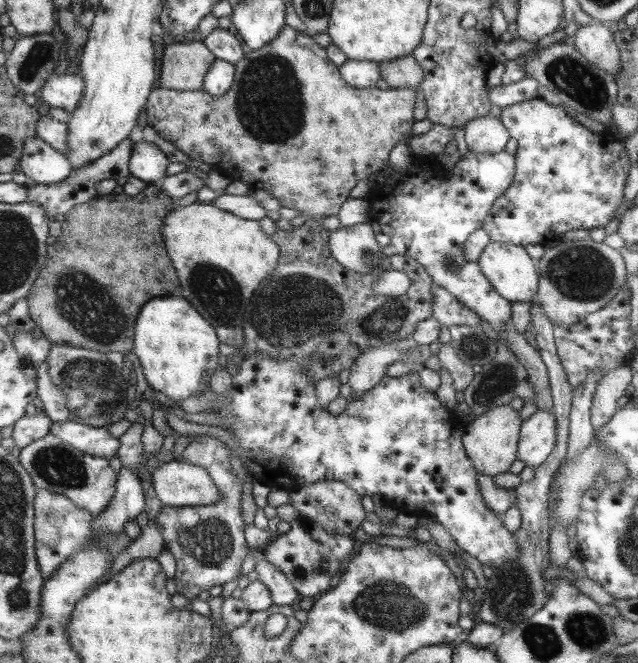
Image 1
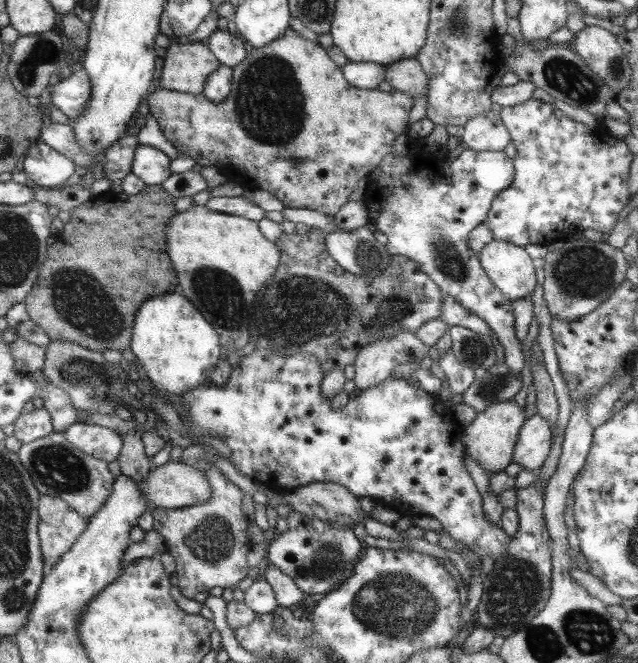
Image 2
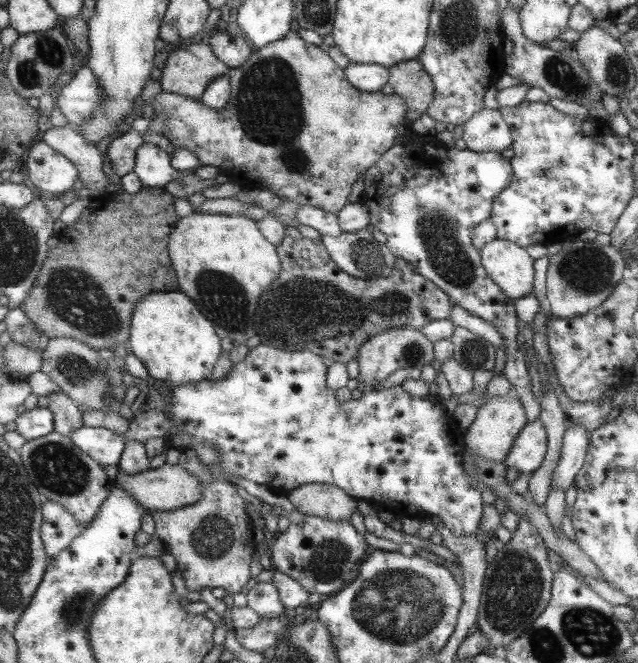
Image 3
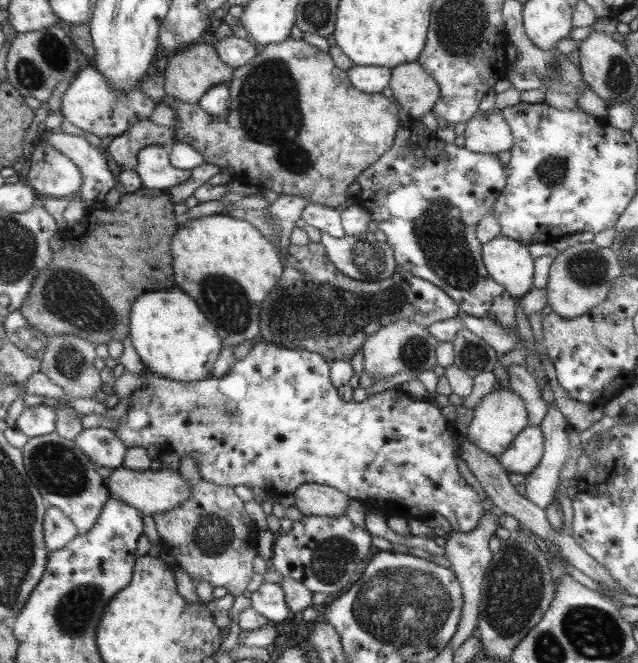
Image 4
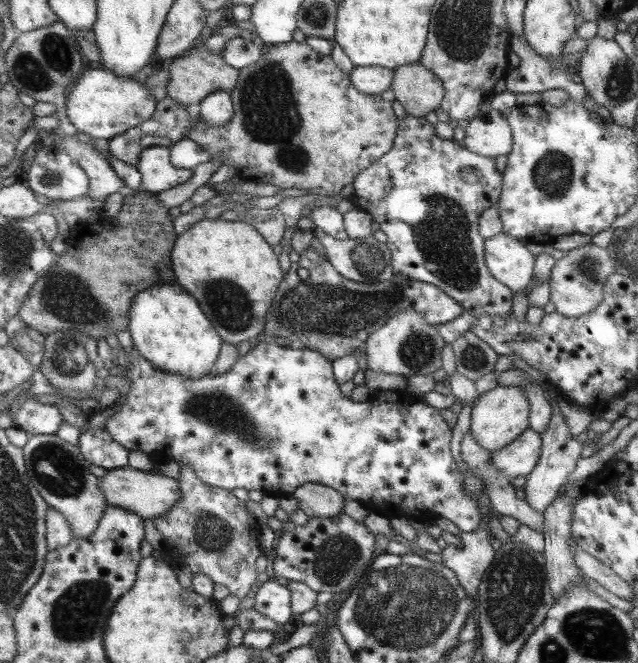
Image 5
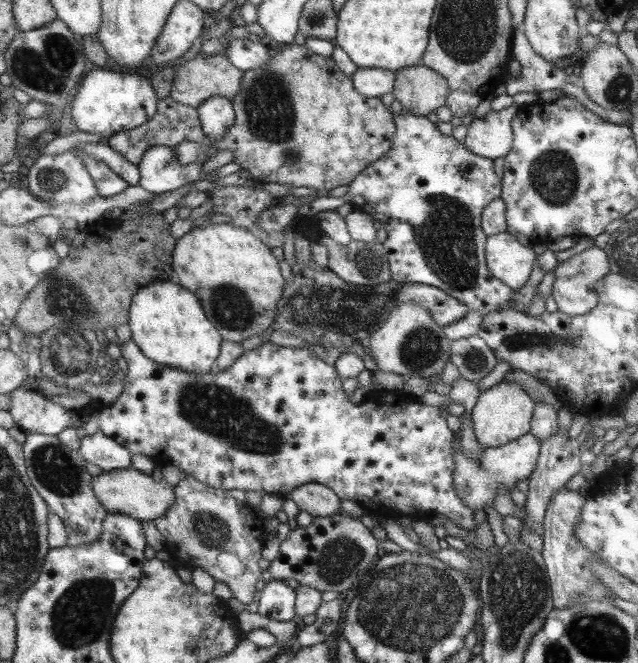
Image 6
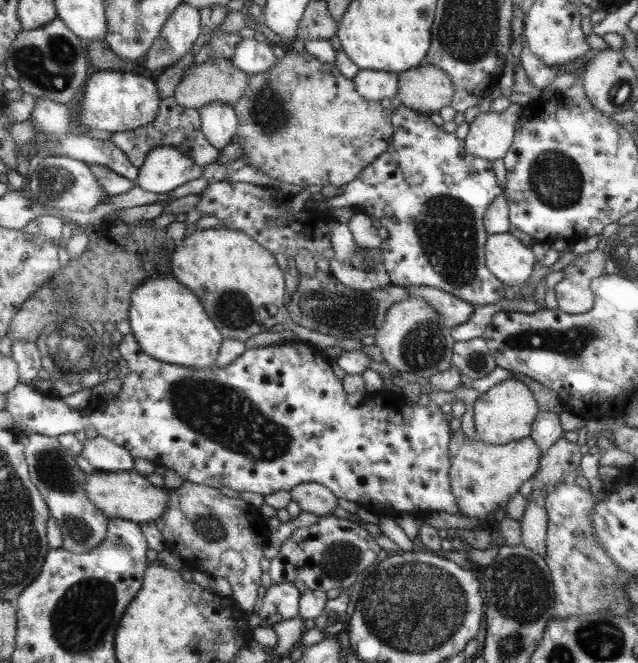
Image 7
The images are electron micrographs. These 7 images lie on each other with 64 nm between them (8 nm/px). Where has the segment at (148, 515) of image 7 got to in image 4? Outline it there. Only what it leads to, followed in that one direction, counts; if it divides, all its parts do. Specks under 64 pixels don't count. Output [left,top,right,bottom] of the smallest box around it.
[105,466,190,516]

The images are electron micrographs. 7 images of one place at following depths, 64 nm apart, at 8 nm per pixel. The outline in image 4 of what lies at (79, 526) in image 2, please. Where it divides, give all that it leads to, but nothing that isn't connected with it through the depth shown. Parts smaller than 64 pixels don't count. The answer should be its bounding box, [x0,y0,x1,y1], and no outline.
[44,506,78,552]

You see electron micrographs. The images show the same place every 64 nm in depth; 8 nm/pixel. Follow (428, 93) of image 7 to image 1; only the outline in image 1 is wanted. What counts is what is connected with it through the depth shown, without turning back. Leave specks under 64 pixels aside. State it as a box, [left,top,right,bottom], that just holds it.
[377,55,423,90]

